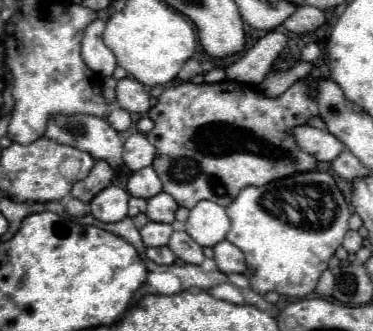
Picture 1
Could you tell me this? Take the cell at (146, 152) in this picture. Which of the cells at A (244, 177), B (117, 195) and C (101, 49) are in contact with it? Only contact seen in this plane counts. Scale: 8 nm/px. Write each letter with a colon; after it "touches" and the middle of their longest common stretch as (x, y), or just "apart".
A: touches (153, 145)
B: apart
C: apart

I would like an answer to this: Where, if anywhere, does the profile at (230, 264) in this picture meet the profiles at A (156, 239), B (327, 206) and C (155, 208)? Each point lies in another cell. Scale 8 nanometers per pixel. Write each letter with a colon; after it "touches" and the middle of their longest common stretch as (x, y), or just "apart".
A: apart
B: touches (240, 250)
C: apart

